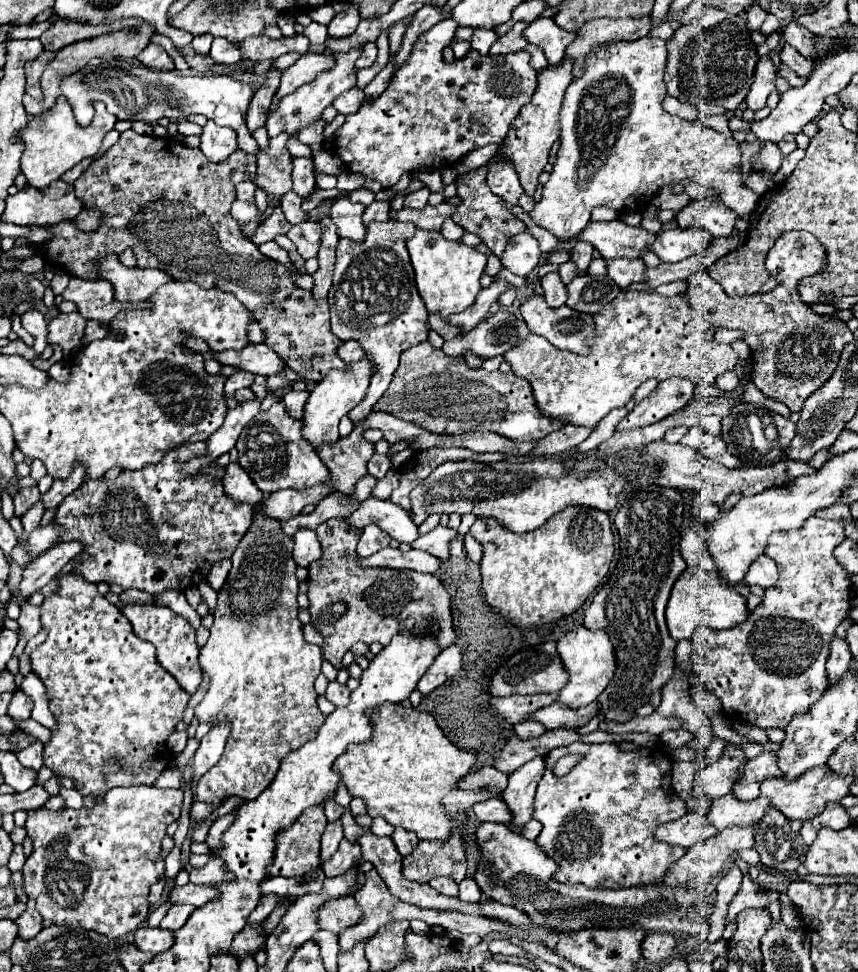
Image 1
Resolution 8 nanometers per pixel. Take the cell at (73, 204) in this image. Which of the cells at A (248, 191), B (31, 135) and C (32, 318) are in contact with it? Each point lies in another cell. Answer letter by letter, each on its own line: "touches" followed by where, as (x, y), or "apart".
A: apart
B: touches (45, 186)
C: apart

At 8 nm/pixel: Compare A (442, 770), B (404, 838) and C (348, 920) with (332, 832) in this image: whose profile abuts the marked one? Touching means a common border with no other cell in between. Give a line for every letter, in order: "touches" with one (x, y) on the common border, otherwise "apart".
A: apart
B: apart
C: apart

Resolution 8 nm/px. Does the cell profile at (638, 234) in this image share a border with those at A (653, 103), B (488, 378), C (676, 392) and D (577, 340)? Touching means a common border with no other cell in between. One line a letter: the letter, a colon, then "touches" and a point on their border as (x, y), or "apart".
A: touches (582, 229)
B: apart
C: apart
D: apart

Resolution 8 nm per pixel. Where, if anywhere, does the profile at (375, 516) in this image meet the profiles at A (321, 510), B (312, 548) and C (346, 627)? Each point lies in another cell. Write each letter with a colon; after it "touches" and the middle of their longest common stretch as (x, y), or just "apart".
A: touches (355, 510)
B: apart
C: touches (353, 525)

